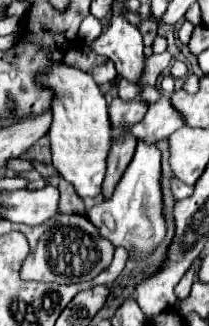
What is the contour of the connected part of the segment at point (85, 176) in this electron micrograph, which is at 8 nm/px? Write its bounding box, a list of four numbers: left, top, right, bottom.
[41,64,111,196]

